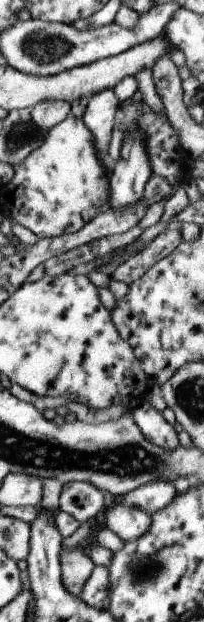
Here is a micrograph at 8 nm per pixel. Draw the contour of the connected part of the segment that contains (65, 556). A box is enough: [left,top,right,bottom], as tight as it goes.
[61,548,95,596]

